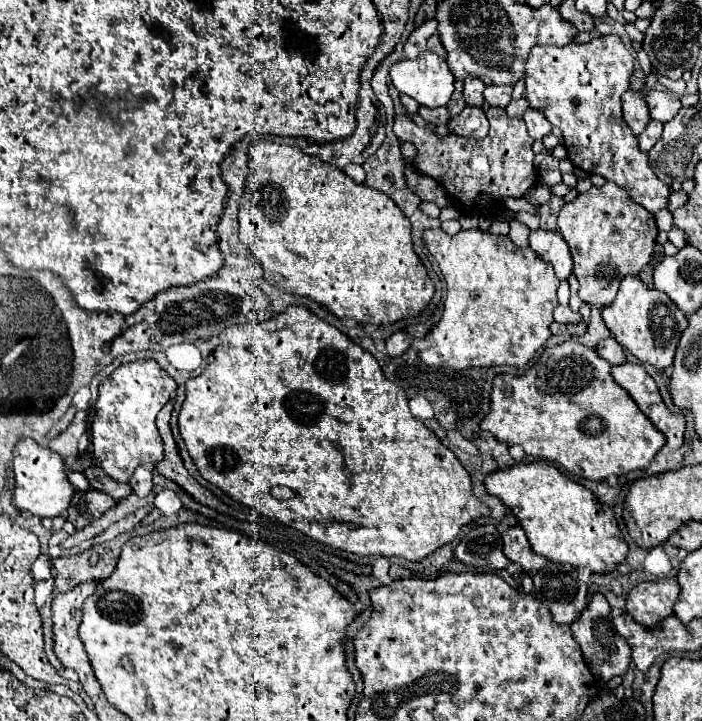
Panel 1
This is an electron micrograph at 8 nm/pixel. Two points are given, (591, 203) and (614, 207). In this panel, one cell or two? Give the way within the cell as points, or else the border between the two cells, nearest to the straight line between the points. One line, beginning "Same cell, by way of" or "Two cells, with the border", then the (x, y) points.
Same cell, by way of (605, 201)

